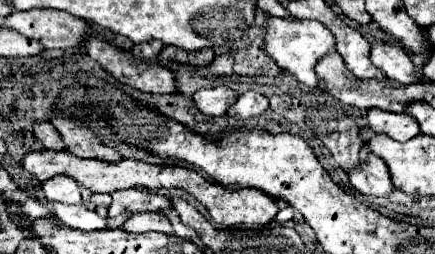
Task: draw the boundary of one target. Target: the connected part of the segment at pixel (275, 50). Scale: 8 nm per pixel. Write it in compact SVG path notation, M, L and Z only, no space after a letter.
M270 17L266 21L266 35L264 35L264 51L268 57L276 61L276 65L284 71L290 71L298 77L300 83L318 87L318 77L314 75L314 63L322 55L334 49L334 35L322 27L318 21L300 21L300 19L278 19Z

